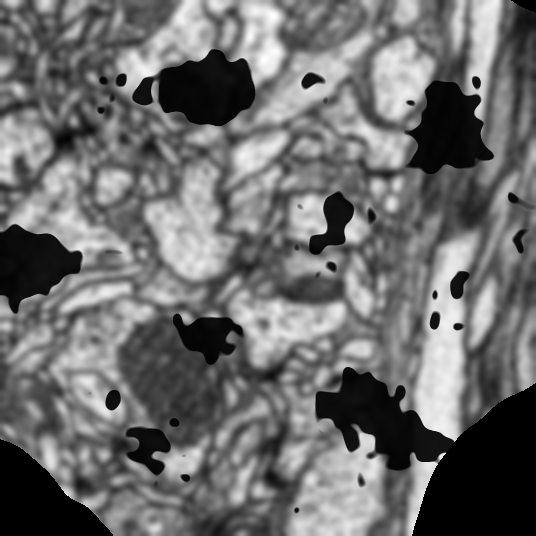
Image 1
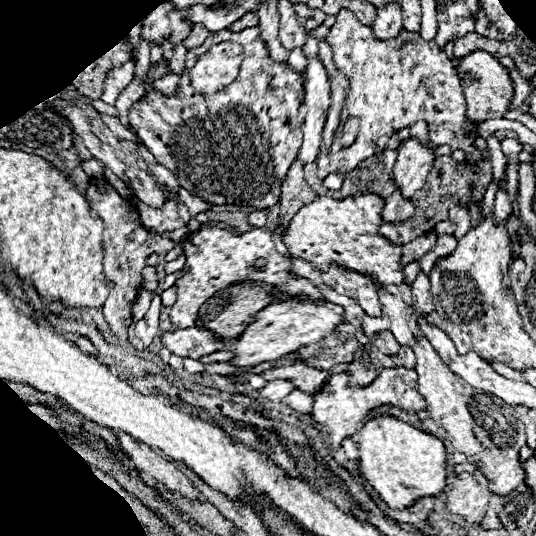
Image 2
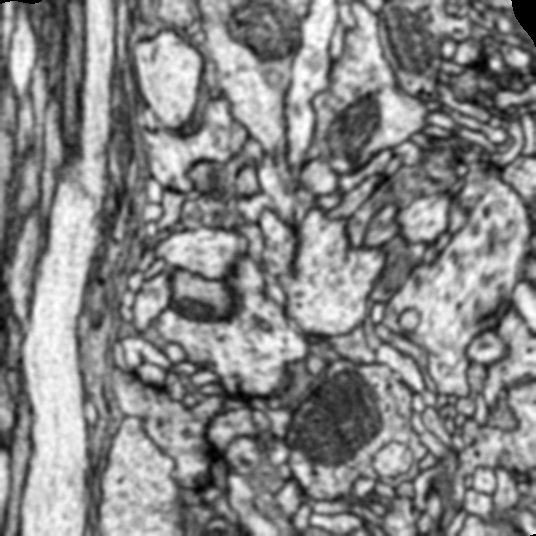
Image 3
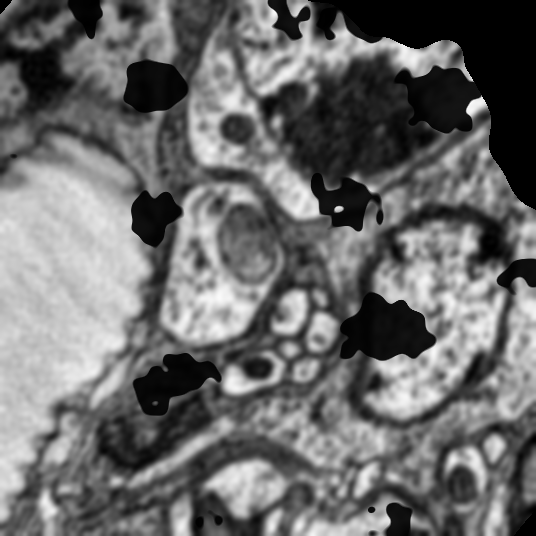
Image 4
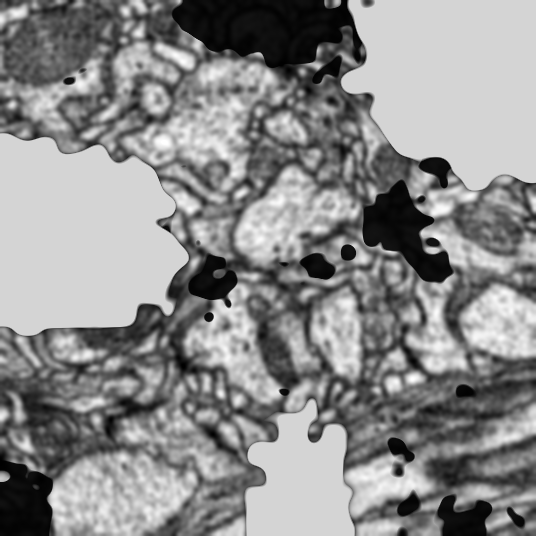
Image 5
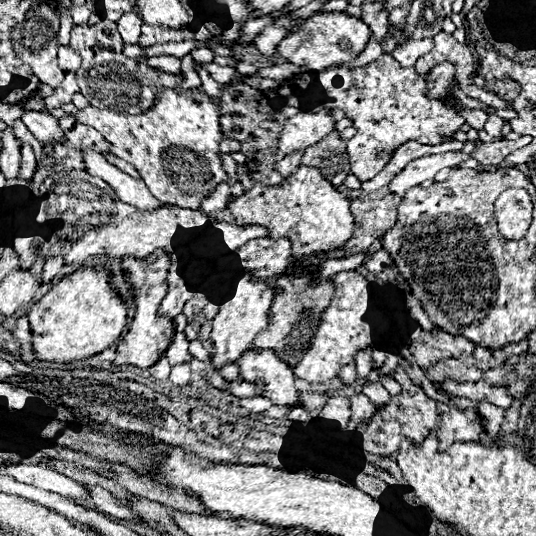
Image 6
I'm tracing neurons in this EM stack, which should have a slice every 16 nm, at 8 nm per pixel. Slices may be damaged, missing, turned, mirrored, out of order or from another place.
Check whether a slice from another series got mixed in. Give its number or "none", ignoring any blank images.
4

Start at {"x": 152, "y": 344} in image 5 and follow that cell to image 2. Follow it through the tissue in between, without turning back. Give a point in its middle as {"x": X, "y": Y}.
{"x": 194, "y": 205}

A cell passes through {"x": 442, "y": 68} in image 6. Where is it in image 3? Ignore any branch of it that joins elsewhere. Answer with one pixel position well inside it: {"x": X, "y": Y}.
{"x": 486, "y": 349}

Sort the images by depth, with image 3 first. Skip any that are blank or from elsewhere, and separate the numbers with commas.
3, 2, 5, 1, 6

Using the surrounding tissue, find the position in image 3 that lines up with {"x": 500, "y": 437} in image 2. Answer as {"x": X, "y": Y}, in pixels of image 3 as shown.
{"x": 249, "y": 14}

